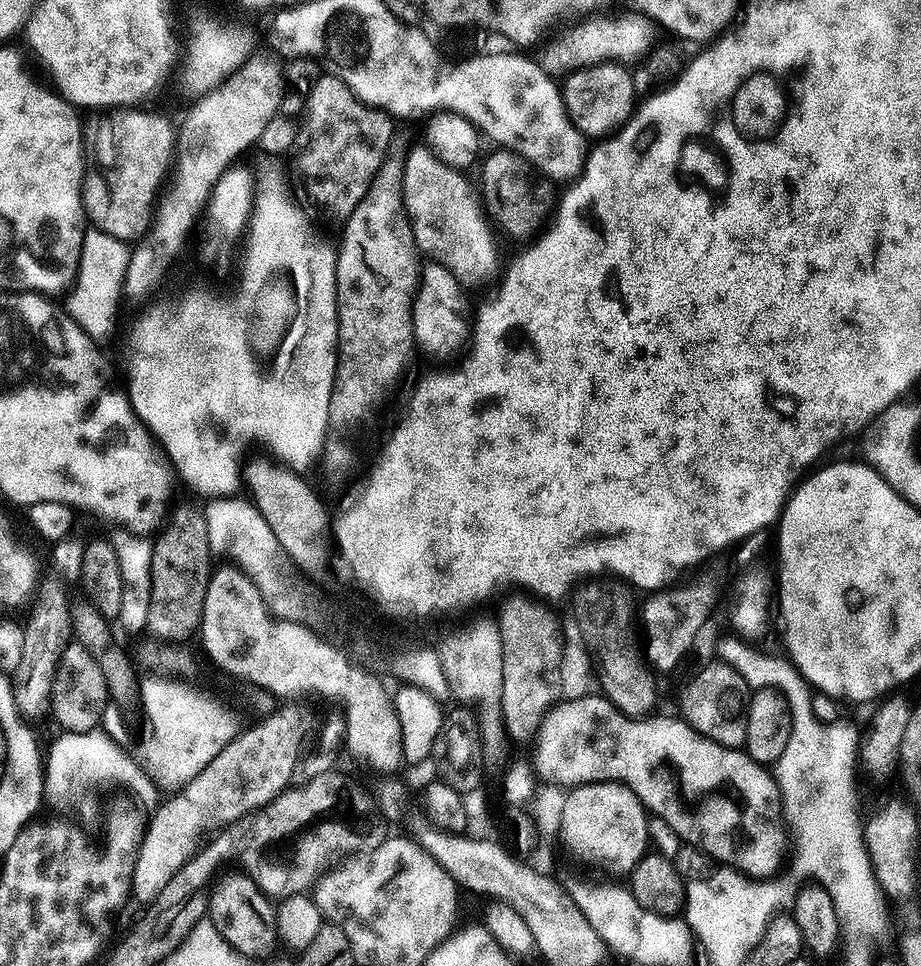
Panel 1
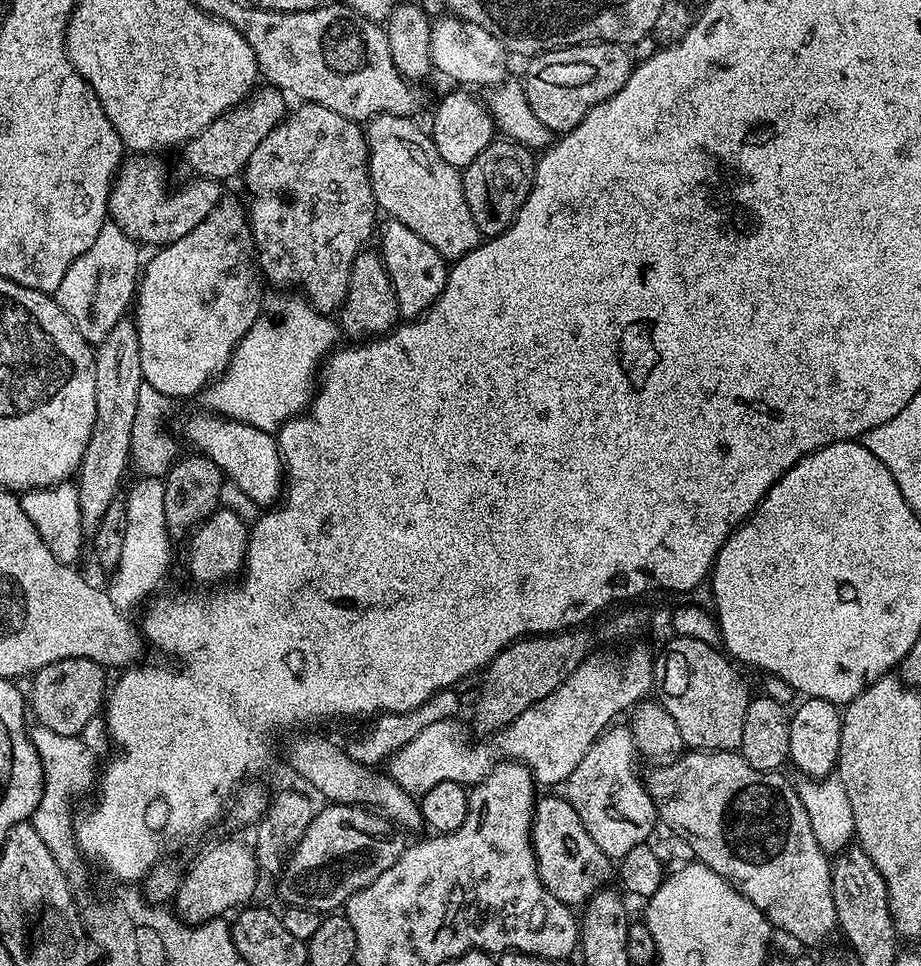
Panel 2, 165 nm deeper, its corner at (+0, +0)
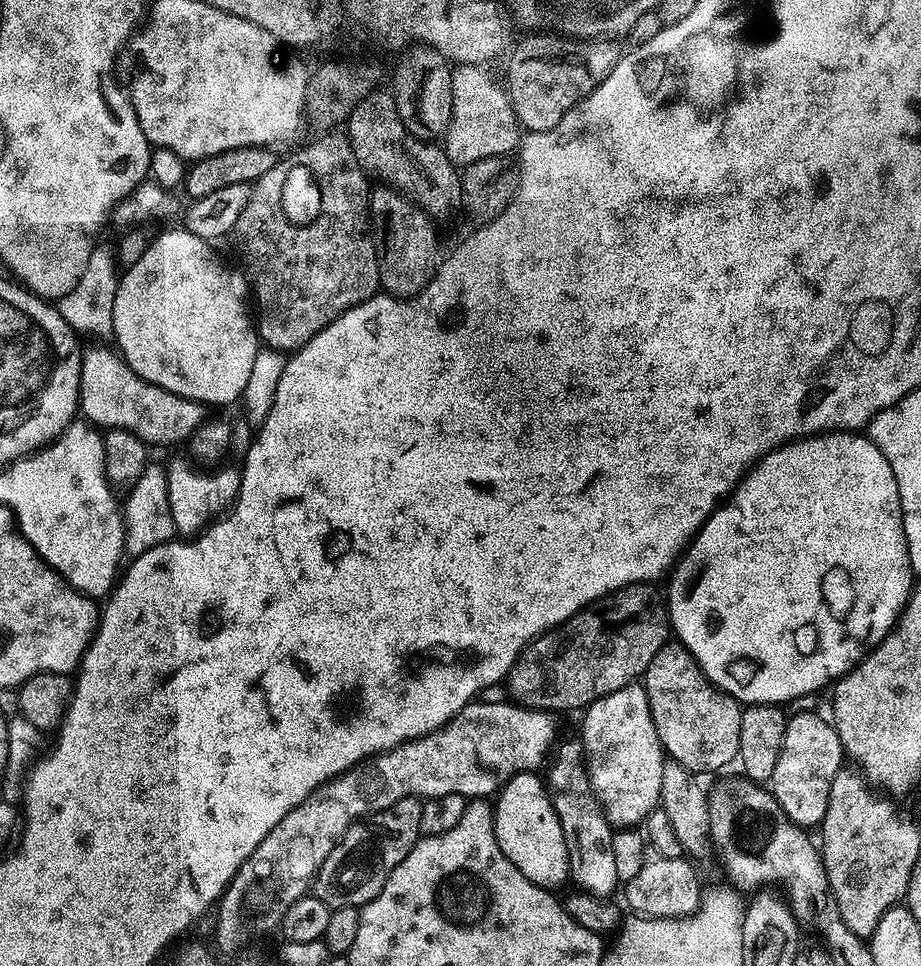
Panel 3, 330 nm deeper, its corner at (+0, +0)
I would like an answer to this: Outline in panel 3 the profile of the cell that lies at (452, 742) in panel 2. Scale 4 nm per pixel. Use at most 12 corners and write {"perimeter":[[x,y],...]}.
{"perimeter":[[467,704],[369,756],[262,838],[220,936],[275,933],[361,818],[407,796],[488,798],[536,772],[557,717]]}

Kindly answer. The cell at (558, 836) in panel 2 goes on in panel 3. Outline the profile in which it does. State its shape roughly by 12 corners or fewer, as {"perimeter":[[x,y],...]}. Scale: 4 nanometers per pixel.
{"perimeter":[[508,777],[496,837],[530,882],[570,880],[566,838],[545,781]]}

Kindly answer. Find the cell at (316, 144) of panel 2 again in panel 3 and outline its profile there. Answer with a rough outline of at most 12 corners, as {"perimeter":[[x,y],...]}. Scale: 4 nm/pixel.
{"perimeter":[[347,135],[306,170],[316,218],[260,230],[243,209],[258,335],[291,354],[377,295],[369,177]]}

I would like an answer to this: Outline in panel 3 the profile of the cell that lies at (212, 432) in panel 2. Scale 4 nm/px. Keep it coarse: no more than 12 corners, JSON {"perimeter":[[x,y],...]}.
{"perimeter":[[111,347],[80,362],[78,412],[183,445],[205,405],[146,382]]}

